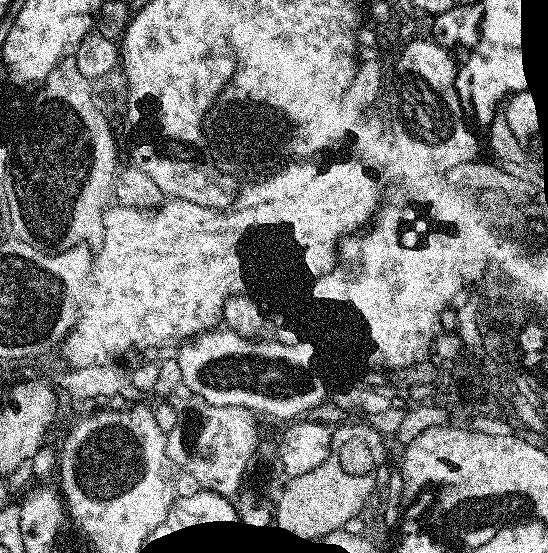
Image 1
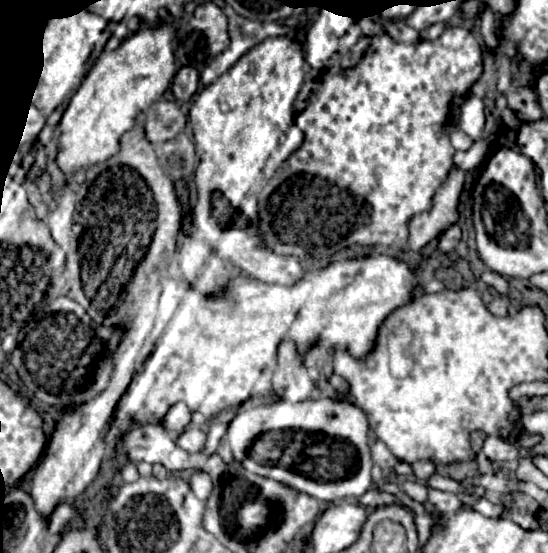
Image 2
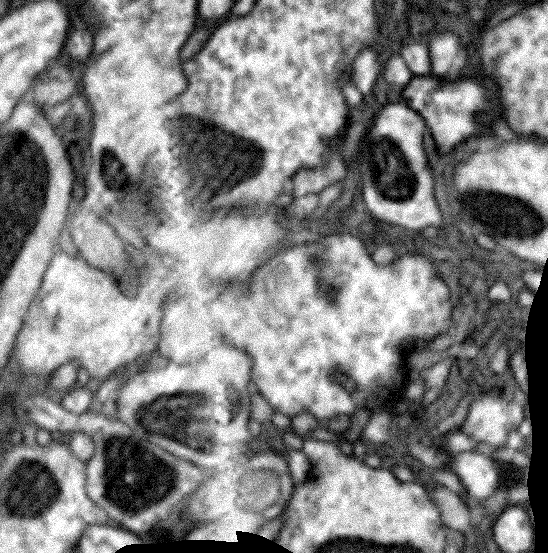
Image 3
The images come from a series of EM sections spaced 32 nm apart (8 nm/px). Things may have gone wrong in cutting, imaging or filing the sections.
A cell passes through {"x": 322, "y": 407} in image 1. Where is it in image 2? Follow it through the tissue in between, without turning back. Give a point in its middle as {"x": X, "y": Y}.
{"x": 375, "y": 498}

